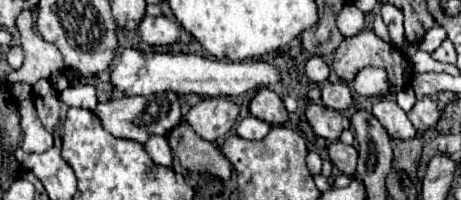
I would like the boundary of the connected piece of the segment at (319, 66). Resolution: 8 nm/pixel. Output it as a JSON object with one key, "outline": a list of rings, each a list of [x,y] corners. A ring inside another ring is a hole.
{"outline":[[[312,56],[306,66],[304,66],[304,76],[308,78],[308,82],[312,84],[322,84],[328,80],[330,68],[326,66],[326,62],[320,56]]]}

